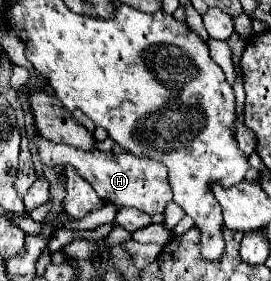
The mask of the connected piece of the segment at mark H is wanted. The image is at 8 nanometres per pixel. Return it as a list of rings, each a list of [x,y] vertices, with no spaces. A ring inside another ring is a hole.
[[[37,136],[35,138],[37,148],[39,148],[39,158],[41,162],[45,162],[47,166],[75,166],[79,170],[79,174],[95,188],[95,192],[99,192],[99,198],[103,198],[105,202],[117,204],[117,206],[131,206],[131,208],[139,208],[147,214],[163,214],[165,206],[171,202],[171,186],[169,186],[169,178],[167,178],[167,166],[159,164],[157,160],[147,160],[147,158],[137,158],[131,156],[129,152],[123,154],[113,154],[113,152],[101,152],[101,150],[79,150],[67,144],[55,144],[47,138]]]

